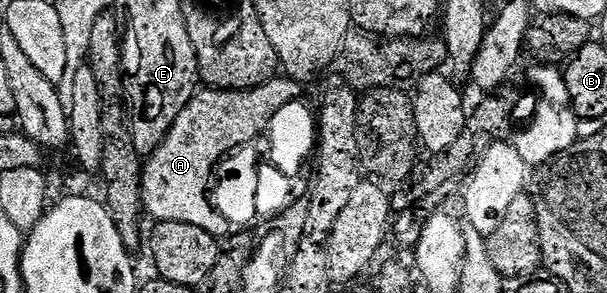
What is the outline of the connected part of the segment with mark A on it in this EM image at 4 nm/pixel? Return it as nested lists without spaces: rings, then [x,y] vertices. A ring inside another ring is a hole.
[[[276,78],[246,92],[212,87],[196,91],[177,122],[173,122],[163,145],[146,157],[141,177],[144,213],[155,222],[185,222],[200,227],[215,239],[225,239],[233,225],[217,211],[209,195],[216,165],[228,153],[257,141],[259,135],[262,137],[277,110],[298,101],[303,90],[304,85],[297,80]]]

